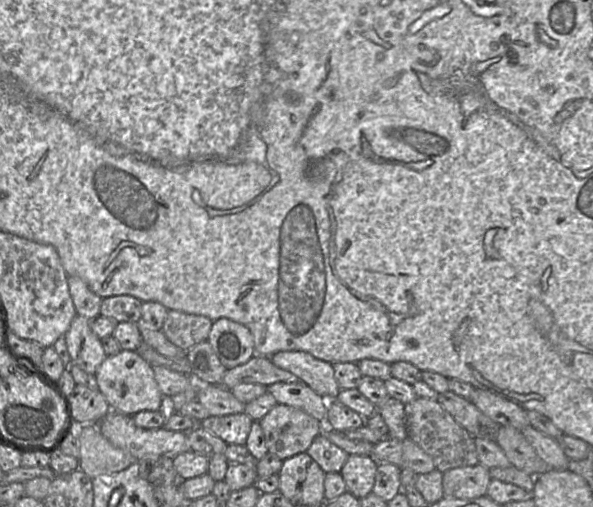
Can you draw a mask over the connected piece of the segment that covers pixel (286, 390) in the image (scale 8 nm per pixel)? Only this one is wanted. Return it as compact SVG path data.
M299 380L291 383L276 382L267 386L267 392L274 396L277 404L301 409L325 424L329 401L315 393L305 383Z

